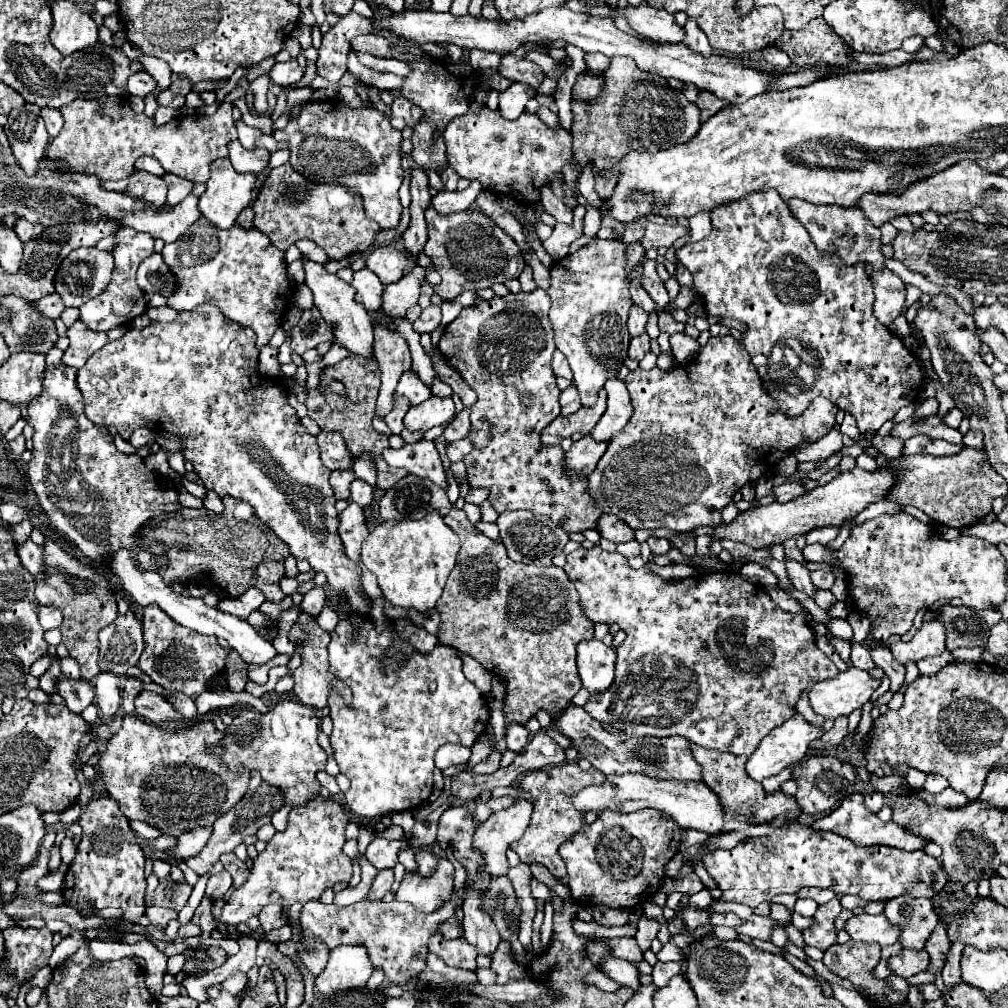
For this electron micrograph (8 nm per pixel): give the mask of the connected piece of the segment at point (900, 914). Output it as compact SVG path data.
M903 894L887 902L883 916L893 926L901 928L899 944L903 950L923 950L939 922L929 898L913 898L911 894Z

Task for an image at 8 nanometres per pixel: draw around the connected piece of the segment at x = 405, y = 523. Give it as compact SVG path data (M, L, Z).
M439 512L421 520L399 520L377 524L361 548L361 562L377 576L379 588L393 606L417 608L419 612L435 608L449 572L459 552L459 536L443 522Z

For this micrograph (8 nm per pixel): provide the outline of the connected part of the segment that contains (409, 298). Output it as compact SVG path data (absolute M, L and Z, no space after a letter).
M415 266L399 282L385 286L381 312L391 318L405 316L405 312L417 304L423 280L425 280L425 270L421 266Z

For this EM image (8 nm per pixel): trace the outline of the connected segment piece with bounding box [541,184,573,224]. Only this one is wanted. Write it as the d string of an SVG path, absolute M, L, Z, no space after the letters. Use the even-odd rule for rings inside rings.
M546 184L541 191L541 204L545 211L551 214L557 222L571 224L573 211L568 209L560 200L557 200L549 184Z

